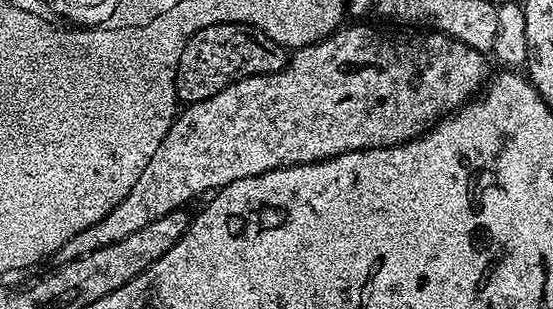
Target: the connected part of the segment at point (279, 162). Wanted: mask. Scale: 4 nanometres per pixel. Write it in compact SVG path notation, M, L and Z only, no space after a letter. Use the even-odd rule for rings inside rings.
M355 22L352 28L347 28L348 26L340 27L338 32L327 36L323 40L318 40L315 44L294 49L290 53L286 66L281 70L266 72L263 76L249 76L243 80L233 81L219 93L213 94L212 97L205 98L204 101L196 104L186 105L176 115L175 122L171 125L169 134L165 134L161 146L157 146L157 154L153 154L153 158L149 158L149 166L145 166L145 170L141 170L141 178L137 178L133 190L129 190L125 199L112 212L105 214L105 218L101 218L85 230L73 234L73 238L69 238L69 242L65 242L65 246L59 248L57 253L58 263L68 264L85 254L93 254L93 250L101 250L121 238L129 238L129 234L141 230L141 226L187 206L183 204L189 203L194 196L199 196L202 192L207 192L206 194L214 193L237 178L249 178L257 174L265 174L274 168L286 168L288 164L312 164L315 160L329 160L333 156L340 156L346 152L356 152L362 148L389 148L393 144L405 144L408 140L415 139L416 136L422 136L424 132L428 131L429 126L438 124L444 116L454 112L456 108L463 107L468 100L472 99L484 87L485 81L488 79L488 57L484 53L465 46L465 42L454 40L451 36L444 36L443 33L437 31L432 31L427 34L431 36L427 37L406 36L403 32L399 32L394 36L391 32L378 32L377 29L370 28L369 25L363 23L367 22Z

